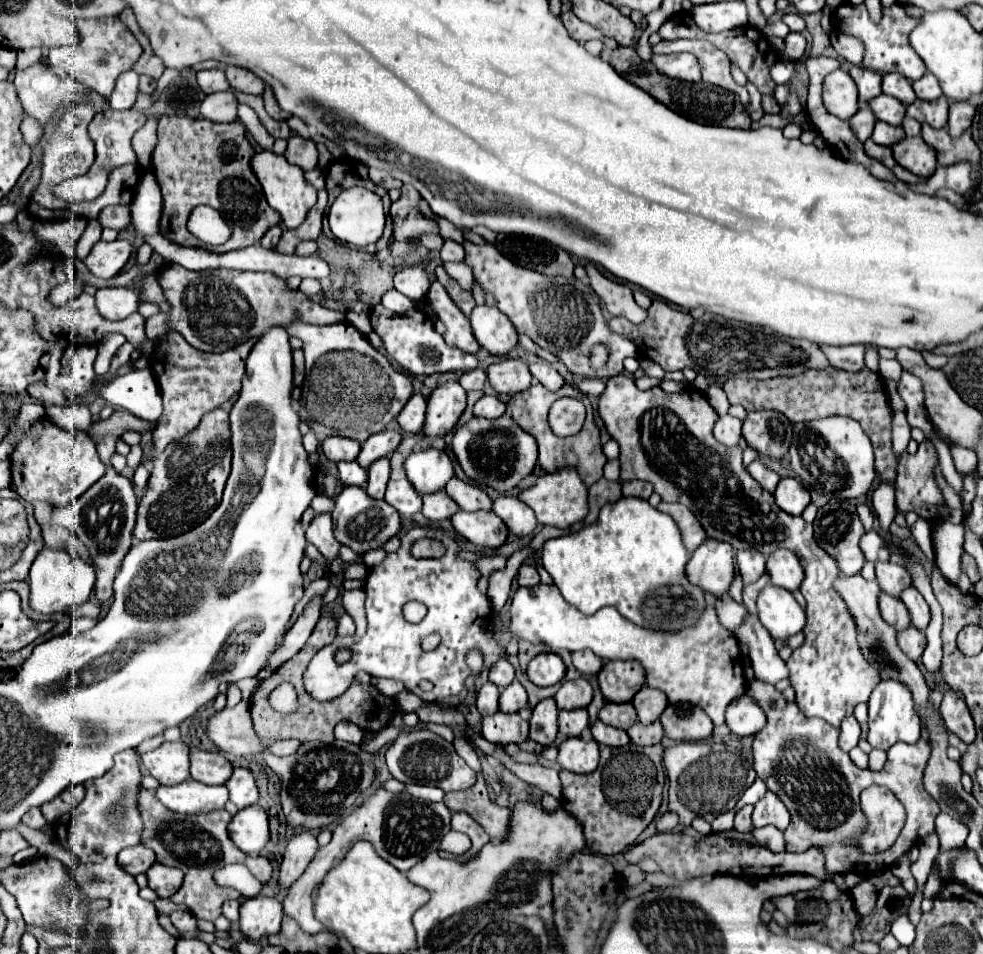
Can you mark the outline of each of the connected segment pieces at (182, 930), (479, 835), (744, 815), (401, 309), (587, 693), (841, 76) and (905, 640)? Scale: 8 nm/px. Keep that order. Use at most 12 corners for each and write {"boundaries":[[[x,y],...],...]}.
{"boundaries":[[[172,912],[170,920],[180,938],[196,938],[190,912]],[[453,813],[451,829],[466,832],[472,848],[462,856],[470,858],[490,840],[474,818]],[[744,806],[736,812],[734,830],[752,832],[750,822],[752,806]],[[398,290],[382,296],[384,308],[404,314],[416,306]],[[580,678],[560,686],[558,710],[584,708],[592,702],[592,686]],[[844,70],[824,78],[824,106],[840,120],[858,112],[856,84]],[[900,630],[898,646],[908,658],[918,660],[926,646],[922,630]]]}

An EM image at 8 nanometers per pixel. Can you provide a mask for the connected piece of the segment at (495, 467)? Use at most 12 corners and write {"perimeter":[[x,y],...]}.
{"perimeter":[[508,414],[458,426],[468,478],[510,492],[534,470],[536,440]]}

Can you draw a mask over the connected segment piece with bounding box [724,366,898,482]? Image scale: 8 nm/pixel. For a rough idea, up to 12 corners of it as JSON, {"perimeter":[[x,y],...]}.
{"perimeter":[[806,370],[794,378],[730,378],[746,412],[790,422],[850,416],[896,478],[890,406],[880,374]]}

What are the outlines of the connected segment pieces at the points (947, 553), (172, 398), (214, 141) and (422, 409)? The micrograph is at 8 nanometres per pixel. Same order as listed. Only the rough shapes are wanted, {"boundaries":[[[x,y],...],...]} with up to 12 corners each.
{"boundaries":[[[942,522],[932,532],[936,564],[958,584],[964,526]],[[166,332],[150,354],[162,452],[240,394],[254,340],[222,354]],[[162,116],[152,154],[164,188],[160,234],[204,248],[192,208],[224,214],[224,254],[256,244],[280,216],[250,168],[238,120]],[[414,394],[398,414],[406,432],[420,432],[426,400]]]}

